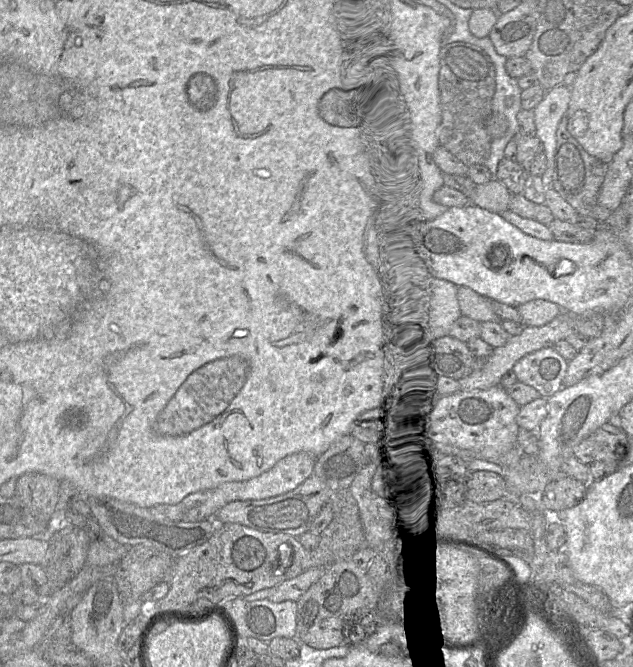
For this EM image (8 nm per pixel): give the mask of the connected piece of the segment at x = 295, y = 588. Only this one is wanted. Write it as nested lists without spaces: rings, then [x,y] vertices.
[[[312,567],[298,576],[285,580],[270,588],[272,593],[269,600],[272,602],[283,602],[287,600],[297,602],[301,596],[314,584],[324,573],[325,567]]]

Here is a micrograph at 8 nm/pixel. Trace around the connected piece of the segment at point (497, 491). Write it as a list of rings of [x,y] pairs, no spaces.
[[[491,471],[472,472],[468,482],[468,500],[485,503],[507,497],[504,477]]]

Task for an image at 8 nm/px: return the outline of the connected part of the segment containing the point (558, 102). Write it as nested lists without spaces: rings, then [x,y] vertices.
[[[558,85],[548,90],[543,100],[533,109],[536,136],[542,142],[547,158],[547,169],[542,176],[545,190],[552,188],[551,174],[556,148],[556,131],[566,114],[571,99],[571,88]]]

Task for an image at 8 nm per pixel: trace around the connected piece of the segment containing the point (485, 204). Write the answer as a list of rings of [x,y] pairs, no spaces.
[[[492,179],[487,183],[475,186],[469,196],[469,201],[490,212],[501,213],[508,210],[511,196],[512,194],[504,184],[497,179]]]

